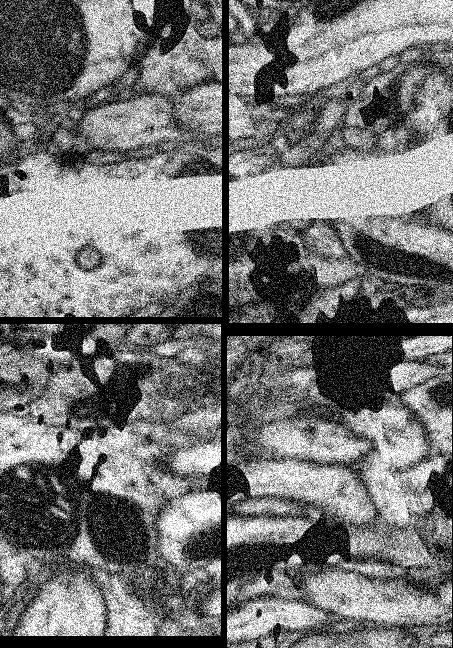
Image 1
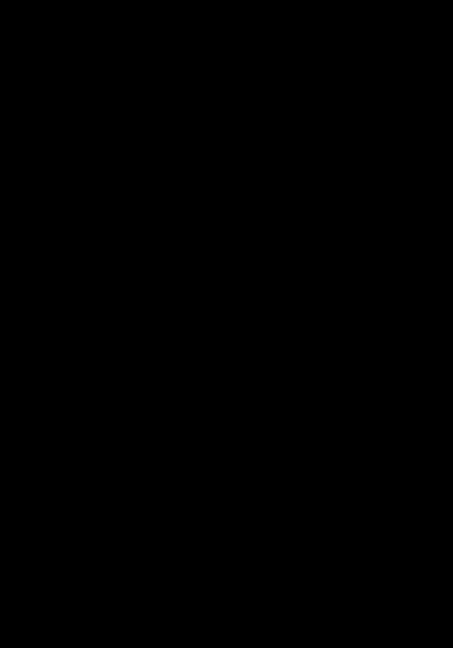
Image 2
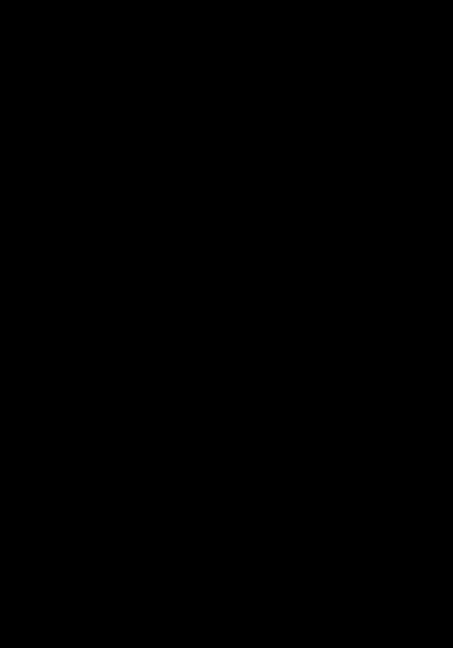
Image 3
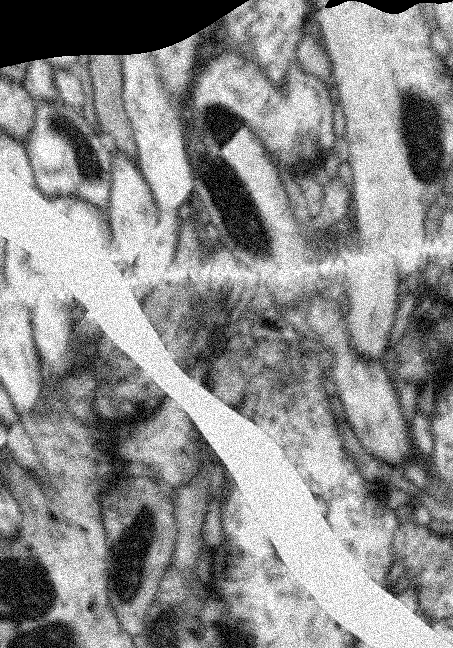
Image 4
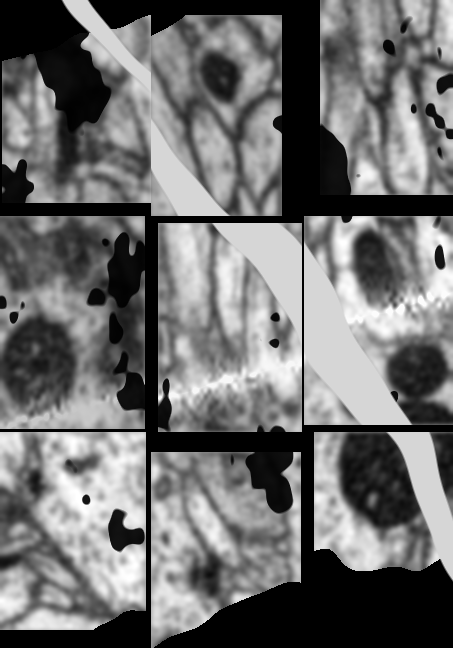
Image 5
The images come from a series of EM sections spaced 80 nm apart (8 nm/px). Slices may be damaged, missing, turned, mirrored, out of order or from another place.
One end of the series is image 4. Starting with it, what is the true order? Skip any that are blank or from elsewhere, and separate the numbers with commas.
4, 1, 5

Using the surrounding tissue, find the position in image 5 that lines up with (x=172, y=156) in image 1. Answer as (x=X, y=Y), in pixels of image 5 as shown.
(x=9, y=402)

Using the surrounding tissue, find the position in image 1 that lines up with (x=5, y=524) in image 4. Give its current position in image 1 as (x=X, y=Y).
(x=181, y=523)

